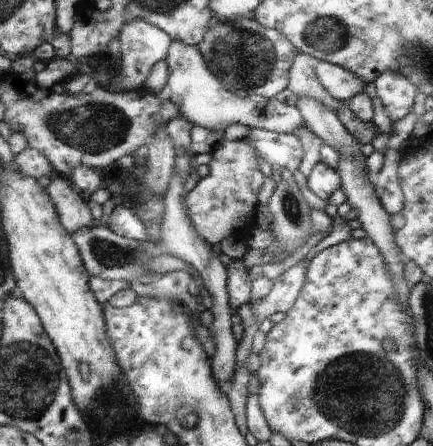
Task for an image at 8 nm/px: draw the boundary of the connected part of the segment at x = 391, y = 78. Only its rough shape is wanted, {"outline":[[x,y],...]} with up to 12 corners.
{"outline":[[384,71],[376,96],[393,122],[412,111],[417,89],[401,72]]}

